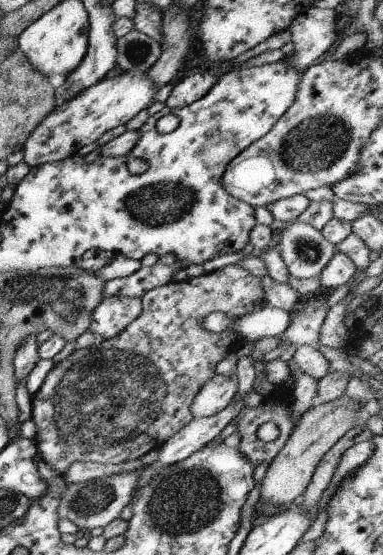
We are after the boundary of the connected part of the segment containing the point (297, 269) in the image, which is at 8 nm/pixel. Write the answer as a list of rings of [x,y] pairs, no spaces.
[[[294,219],[278,233],[277,250],[290,276],[311,279],[320,277],[336,252],[336,246],[330,244],[311,224]]]

